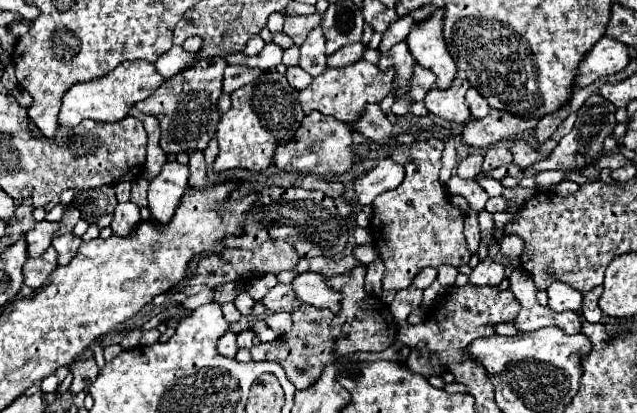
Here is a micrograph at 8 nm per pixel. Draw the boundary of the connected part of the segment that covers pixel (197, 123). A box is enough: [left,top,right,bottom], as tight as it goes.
[136,56,228,154]

